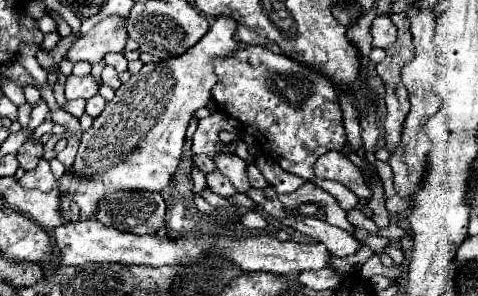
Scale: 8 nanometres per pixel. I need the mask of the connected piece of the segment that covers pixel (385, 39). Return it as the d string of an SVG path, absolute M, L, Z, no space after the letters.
M377 17L373 21L371 27L371 35L373 35L373 45L387 49L387 45L393 45L393 41L397 39L397 27L391 23L389 17Z

